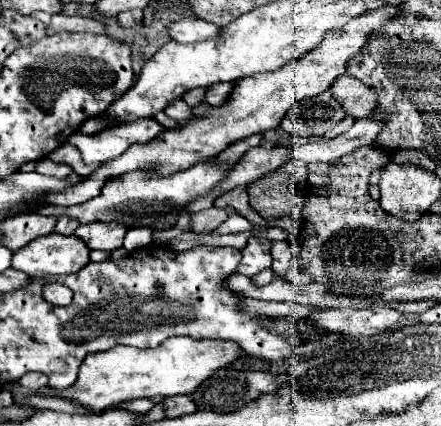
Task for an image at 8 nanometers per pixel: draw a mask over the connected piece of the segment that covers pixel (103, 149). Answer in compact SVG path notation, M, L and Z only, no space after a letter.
M138 118L136 122L112 126L95 135L74 132L67 140L80 152L86 164L104 164L124 154L132 144L148 144L162 130L164 128L154 118Z

